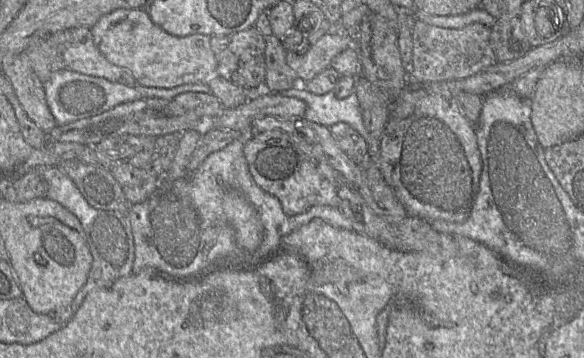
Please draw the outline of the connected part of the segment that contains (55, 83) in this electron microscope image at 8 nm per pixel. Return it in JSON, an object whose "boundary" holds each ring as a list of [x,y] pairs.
{"boundary":[[[66,68],[55,71],[50,79],[43,84],[43,87],[47,105],[57,125],[65,125],[83,118],[99,115],[119,104],[143,98],[173,99],[175,96],[185,92],[211,93],[209,86],[202,83],[191,83],[172,88],[146,87],[140,84],[129,86]]]}

